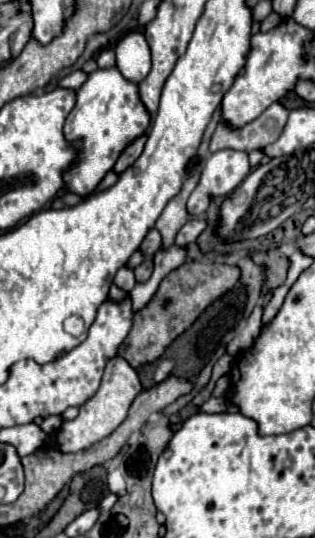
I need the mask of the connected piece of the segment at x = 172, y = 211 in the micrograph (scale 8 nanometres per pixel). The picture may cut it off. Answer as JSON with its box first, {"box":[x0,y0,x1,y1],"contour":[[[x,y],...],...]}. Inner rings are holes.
{"box":[155,162,201,248],"contour":[[[201,162],[191,168],[189,178],[183,182],[181,192],[179,192],[175,198],[169,200],[169,204],[165,206],[165,210],[161,212],[161,216],[159,216],[159,220],[157,220],[157,224],[155,224],[155,228],[157,228],[157,230],[161,232],[161,236],[163,236],[163,246],[165,246],[165,248],[173,246],[175,234],[177,234],[179,228],[189,220],[189,212],[187,212],[185,202],[187,202],[189,194],[193,192],[193,188],[195,188],[197,182],[199,182],[199,168],[201,168]]]}

